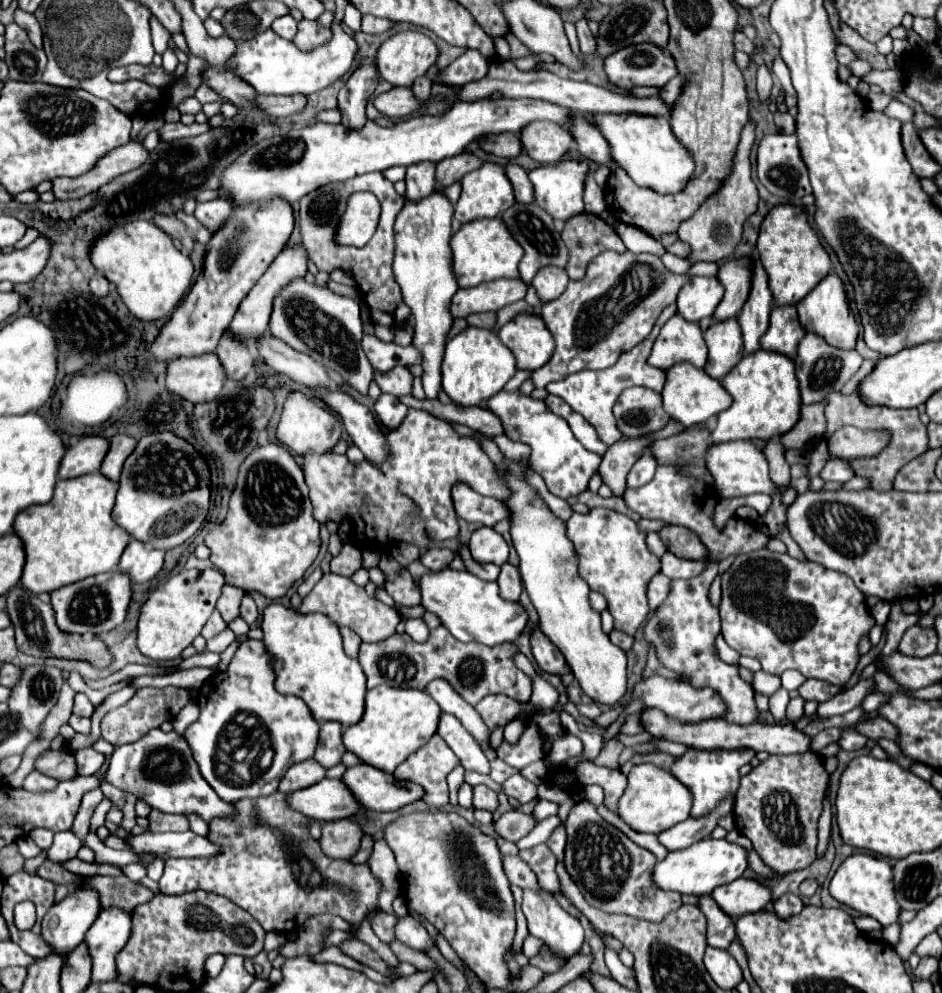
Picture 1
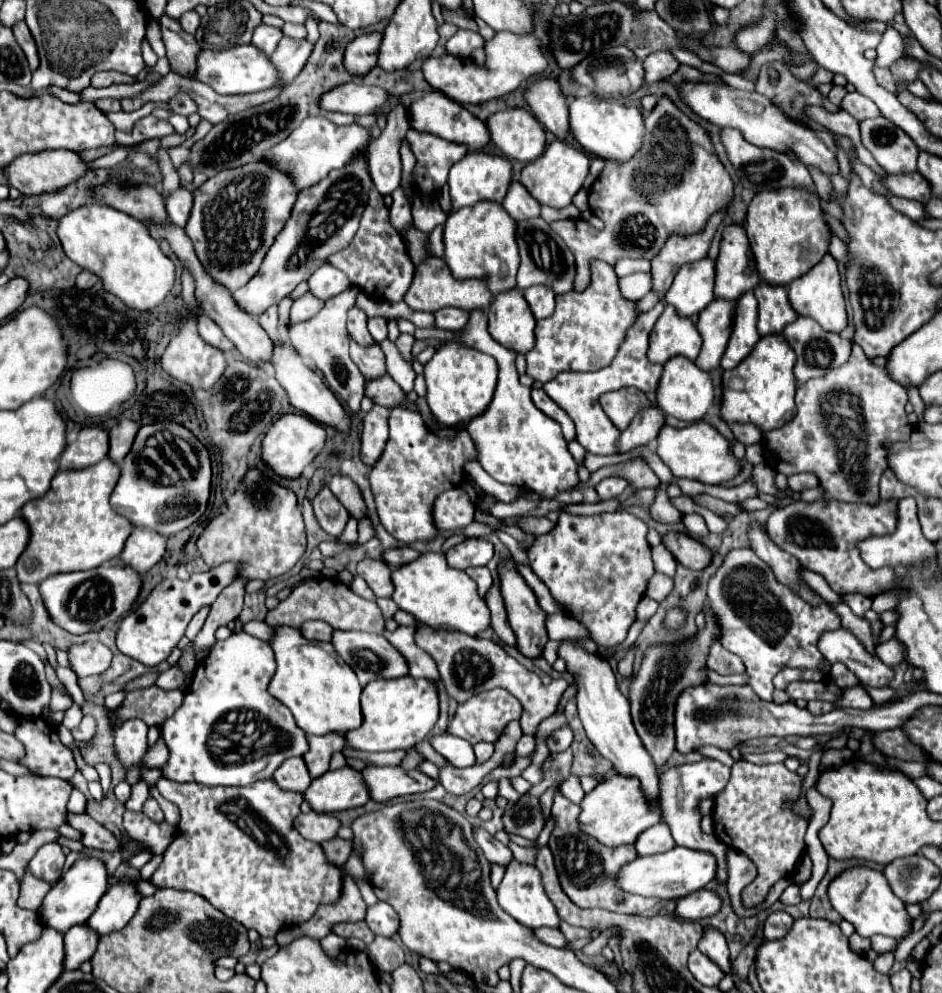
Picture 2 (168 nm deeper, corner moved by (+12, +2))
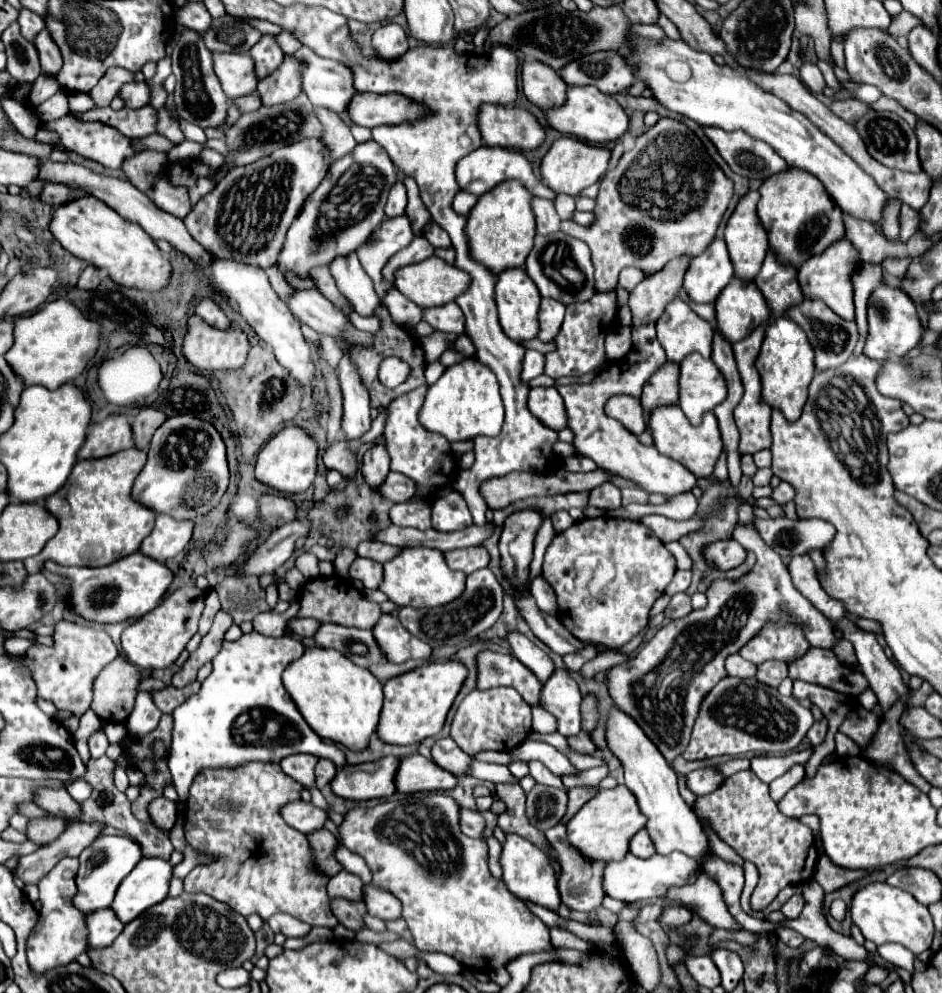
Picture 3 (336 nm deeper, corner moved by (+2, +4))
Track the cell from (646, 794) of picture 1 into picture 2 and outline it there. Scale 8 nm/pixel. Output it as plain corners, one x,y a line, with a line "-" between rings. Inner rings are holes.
614,775
600,783
592,793
588,793
582,801
582,813
580,813
580,827
584,833
600,839
604,845
622,845
622,843
634,843
642,831
648,827
656,825
662,821
662,811
660,807
644,795
640,789
640,781
636,777
624,777
624,775

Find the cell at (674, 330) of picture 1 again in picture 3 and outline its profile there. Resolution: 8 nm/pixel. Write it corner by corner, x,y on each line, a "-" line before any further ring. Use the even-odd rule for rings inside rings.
680,299
668,303
662,317
656,321
656,331
668,361
680,363
694,351
702,357
710,357
712,353
714,329

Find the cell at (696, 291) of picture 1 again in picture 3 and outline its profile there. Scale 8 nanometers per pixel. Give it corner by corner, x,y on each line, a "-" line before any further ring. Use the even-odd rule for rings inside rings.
716,237
704,253
690,261
690,267
684,273
684,289
696,303
714,303
732,277
734,267
728,257
726,243

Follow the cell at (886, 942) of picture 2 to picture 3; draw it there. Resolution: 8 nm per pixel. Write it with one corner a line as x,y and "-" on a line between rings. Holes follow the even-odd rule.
886,943
886,945
880,945
880,947
878,947
878,955
880,955
884,961
888,961
888,963
892,963
892,965
896,965
896,967
902,967
902,969
906,969
906,971
912,973
914,955
912,955
906,947
902,947
902,945
898,945
898,943

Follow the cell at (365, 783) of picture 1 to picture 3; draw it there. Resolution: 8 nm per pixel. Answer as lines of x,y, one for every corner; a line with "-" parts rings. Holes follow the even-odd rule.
420,753
408,755
402,759
396,787
400,793
416,793
416,791
446,791
454,789
458,777
446,769
440,769
432,759
422,757

